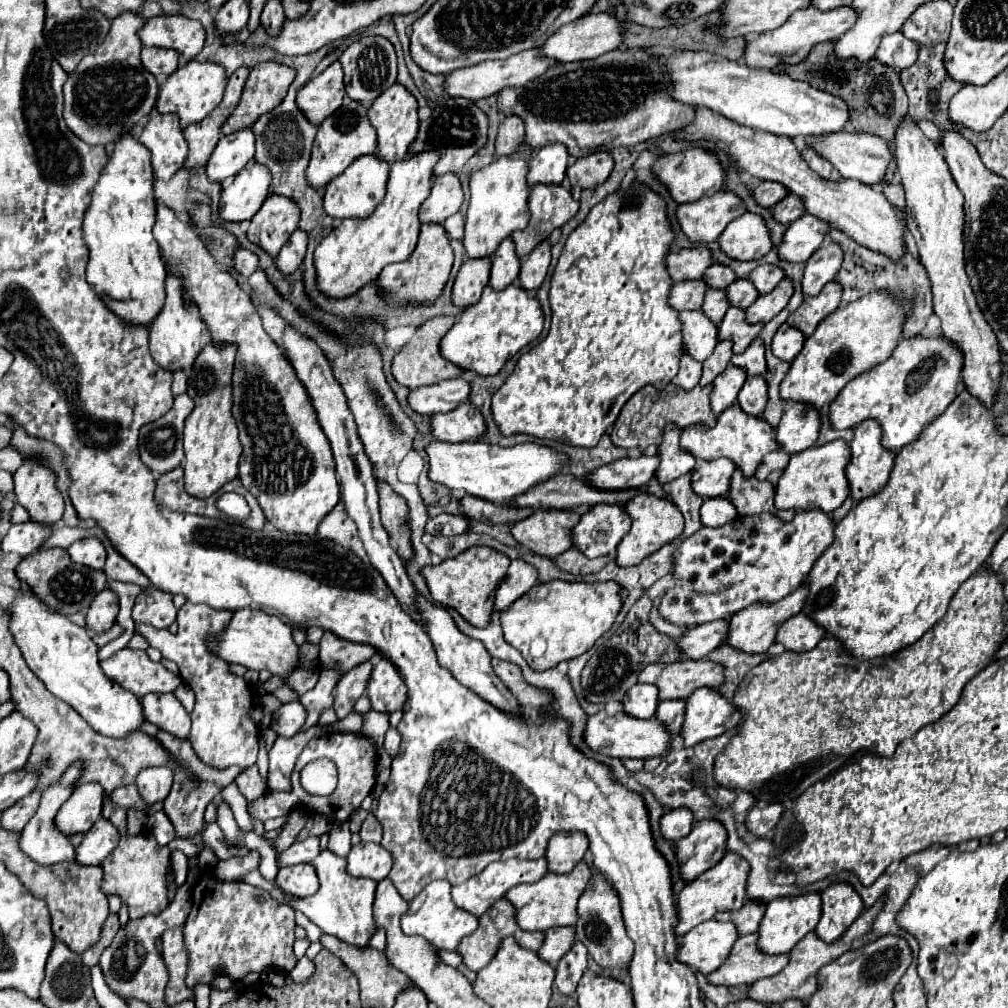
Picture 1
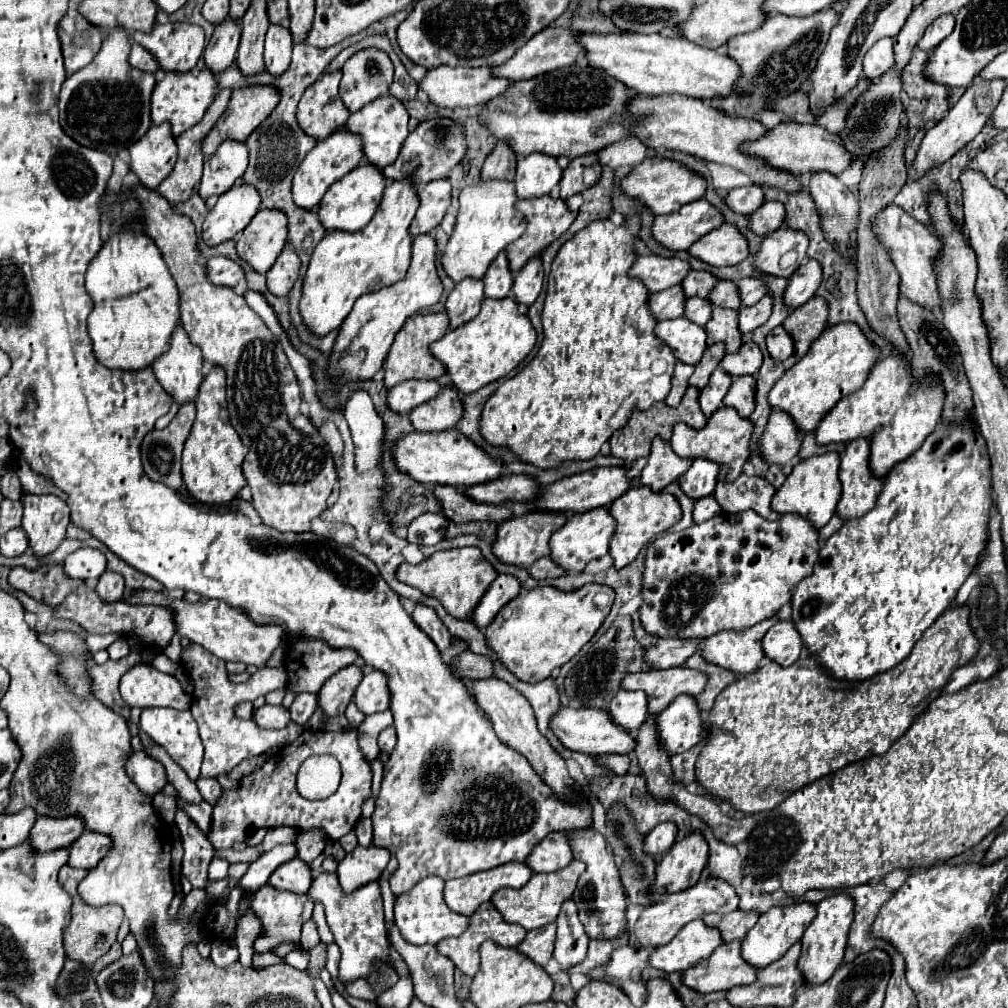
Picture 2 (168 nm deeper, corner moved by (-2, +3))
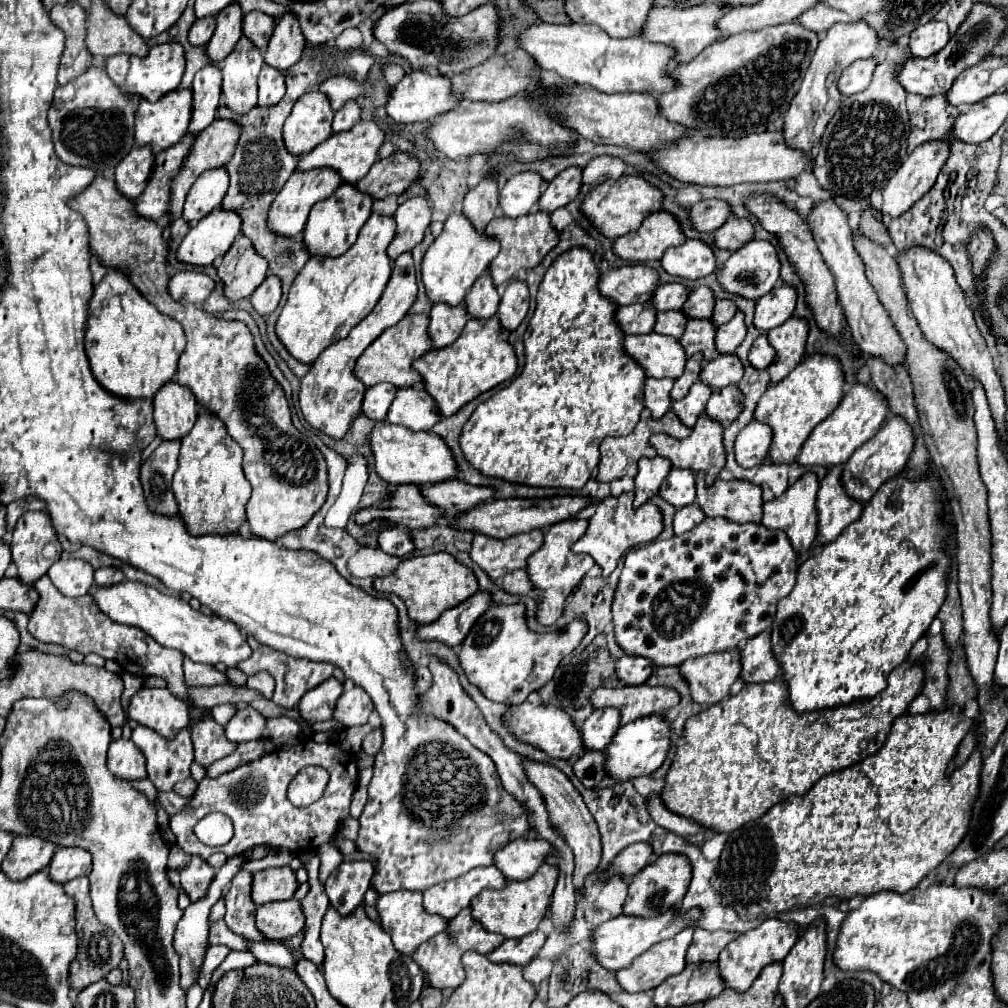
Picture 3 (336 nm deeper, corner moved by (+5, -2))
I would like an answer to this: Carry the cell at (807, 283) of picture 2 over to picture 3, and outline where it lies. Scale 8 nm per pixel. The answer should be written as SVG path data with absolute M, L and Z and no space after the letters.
M777 284L767 296L759 298L755 304L753 326L761 332L769 332L771 328L781 326L791 318L797 302L797 292L787 284Z

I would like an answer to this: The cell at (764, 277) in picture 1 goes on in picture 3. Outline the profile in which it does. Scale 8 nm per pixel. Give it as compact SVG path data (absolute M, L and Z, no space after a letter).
M715 300L715 308L713 308L713 314L711 314L709 320L715 326L721 326L727 320L731 320L735 316L735 312L737 312L737 308L735 308L735 304L731 300Z

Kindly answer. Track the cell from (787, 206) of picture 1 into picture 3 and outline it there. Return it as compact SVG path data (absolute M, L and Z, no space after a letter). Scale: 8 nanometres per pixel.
M731 216L721 228L713 232L713 244L729 252L739 250L743 244L751 240L753 240L753 224L745 218L737 220L735 216Z

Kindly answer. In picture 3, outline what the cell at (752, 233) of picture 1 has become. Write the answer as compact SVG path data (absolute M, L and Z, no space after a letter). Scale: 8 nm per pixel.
M687 240L681 246L667 248L661 258L661 268L671 276L697 280L715 272L715 256L705 242Z

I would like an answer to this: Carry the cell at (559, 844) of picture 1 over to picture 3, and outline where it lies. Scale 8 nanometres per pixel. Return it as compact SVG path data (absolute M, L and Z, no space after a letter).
M537 834L523 836L511 844L505 844L495 856L495 866L507 880L527 880L551 852L551 844Z

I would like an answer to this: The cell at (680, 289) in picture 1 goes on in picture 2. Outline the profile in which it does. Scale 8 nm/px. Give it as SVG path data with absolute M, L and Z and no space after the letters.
M680 285L670 287L668 291L650 295L650 309L658 317L658 321L680 317L682 315L682 303L686 303L686 295L682 295Z

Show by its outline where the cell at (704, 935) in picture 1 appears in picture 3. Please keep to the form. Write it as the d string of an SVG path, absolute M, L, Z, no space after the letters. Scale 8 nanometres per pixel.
M685 928L679 936L671 940L661 940L655 948L637 956L629 968L621 968L615 972L619 986L625 992L643 992L653 990L665 978L679 974L685 968L685 952L691 944L693 928Z

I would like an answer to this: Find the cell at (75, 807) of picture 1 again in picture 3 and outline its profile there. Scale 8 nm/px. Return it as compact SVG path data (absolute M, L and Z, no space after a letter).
M17 836L13 840L13 846L3 860L3 874L9 880L25 880L27 876L45 870L53 858L55 846L35 838L35 836Z

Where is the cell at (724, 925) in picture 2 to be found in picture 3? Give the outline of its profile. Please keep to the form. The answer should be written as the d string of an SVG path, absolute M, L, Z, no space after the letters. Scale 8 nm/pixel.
M695 928L693 942L687 950L687 964L715 962L719 958L719 952L735 938L737 934L733 932L707 932L707 930Z

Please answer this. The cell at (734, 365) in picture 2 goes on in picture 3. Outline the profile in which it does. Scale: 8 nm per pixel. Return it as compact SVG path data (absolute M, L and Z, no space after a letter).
M723 354L703 366L699 380L707 382L713 390L737 384L743 378L743 364L735 354Z

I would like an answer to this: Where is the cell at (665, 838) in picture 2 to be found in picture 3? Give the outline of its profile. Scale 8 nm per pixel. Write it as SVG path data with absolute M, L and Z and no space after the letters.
M637 842L637 844L623 848L617 854L617 858L613 860L613 874L621 876L621 878L635 876L639 870L643 870L649 864L651 854L653 854L653 850L645 842Z

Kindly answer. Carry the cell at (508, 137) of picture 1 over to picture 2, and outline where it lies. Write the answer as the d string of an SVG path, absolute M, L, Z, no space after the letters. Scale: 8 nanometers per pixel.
M496 143L494 151L486 157L482 167L482 179L514 179L516 155L510 151L510 143Z

